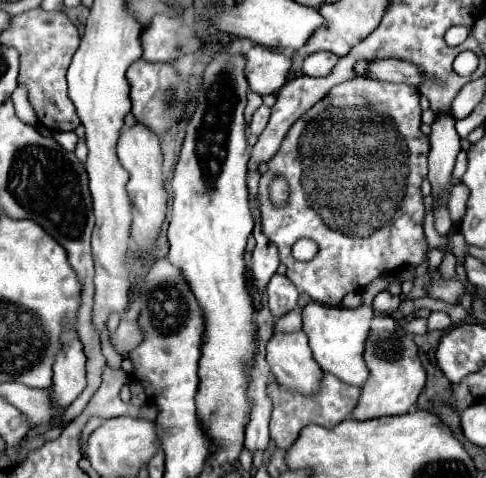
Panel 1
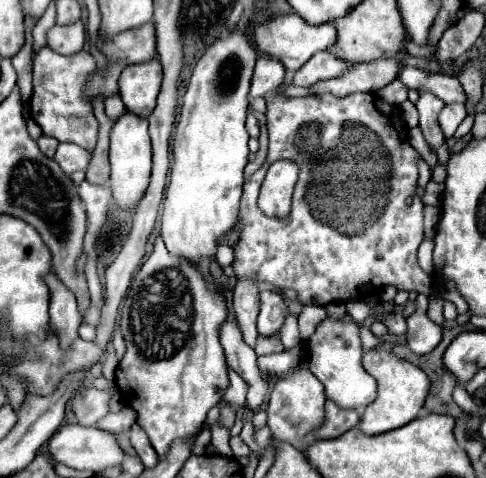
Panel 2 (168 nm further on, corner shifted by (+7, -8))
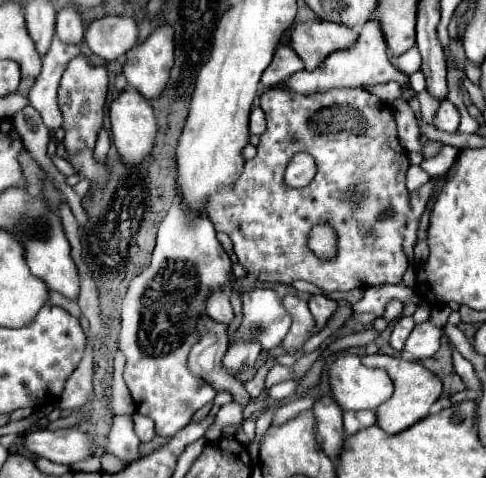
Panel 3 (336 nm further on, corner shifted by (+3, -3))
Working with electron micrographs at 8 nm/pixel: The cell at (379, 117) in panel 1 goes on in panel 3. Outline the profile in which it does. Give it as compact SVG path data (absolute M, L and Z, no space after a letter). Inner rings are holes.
M274 87L262 93L260 107L266 113L268 129L256 147L258 155L252 161L246 161L234 189L220 191L206 207L214 229L232 239L238 263L258 281L292 285L302 279L314 283L326 293L400 283L410 265L402 247L404 229L412 211L410 193L406 189L410 157L398 141L390 105L364 89L330 89L316 95L302 95L288 87ZM298 151L310 153L316 159L318 171L310 185L302 189L288 189L284 185L284 165L288 165L292 155ZM320 223L332 225L338 235L338 255L330 261L320 259L308 249L308 235L312 227Z

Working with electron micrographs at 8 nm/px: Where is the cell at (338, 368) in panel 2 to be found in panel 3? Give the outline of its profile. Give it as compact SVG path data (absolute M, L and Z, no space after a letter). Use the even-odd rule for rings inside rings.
M338 353L336 361L328 367L328 379L332 387L332 395L336 403L344 411L360 411L370 409L374 411L380 403L384 403L392 395L392 381L384 369L368 369L360 363L360 357L354 353Z

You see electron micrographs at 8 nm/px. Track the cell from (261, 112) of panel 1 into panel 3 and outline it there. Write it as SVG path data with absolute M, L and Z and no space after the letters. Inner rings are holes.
M254 107L250 113L250 131L254 135L262 135L266 131L266 119L264 119L264 111L260 107Z

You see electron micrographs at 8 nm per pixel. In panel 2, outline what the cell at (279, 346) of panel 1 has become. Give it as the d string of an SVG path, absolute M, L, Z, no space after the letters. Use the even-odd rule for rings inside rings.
M298 368L288 378L278 380L270 394L268 404L268 428L272 430L272 436L276 440L294 444L298 450L304 450L306 448L304 436L320 428L320 424L324 422L324 402L326 402L324 386L308 368Z

